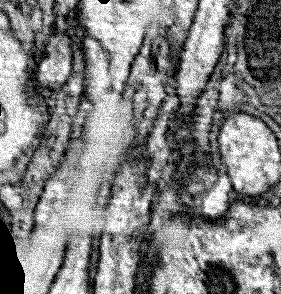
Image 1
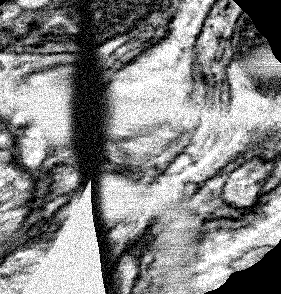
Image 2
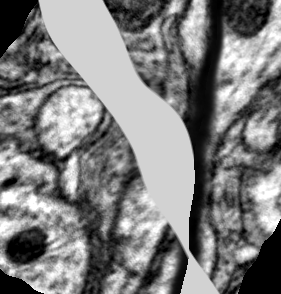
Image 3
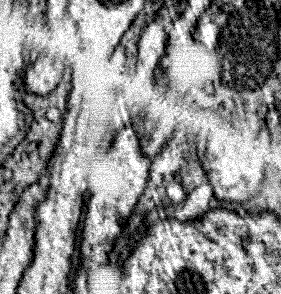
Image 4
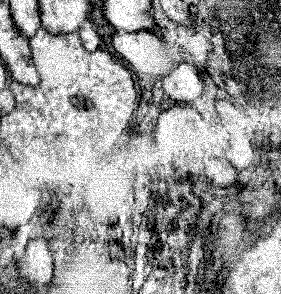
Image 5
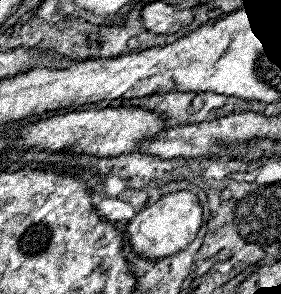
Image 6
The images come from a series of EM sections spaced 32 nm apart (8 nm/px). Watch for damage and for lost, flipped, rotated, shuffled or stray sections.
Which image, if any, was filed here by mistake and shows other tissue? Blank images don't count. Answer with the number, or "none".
5

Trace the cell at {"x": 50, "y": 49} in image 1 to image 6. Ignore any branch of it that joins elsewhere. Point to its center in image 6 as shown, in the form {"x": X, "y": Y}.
{"x": 161, "y": 18}

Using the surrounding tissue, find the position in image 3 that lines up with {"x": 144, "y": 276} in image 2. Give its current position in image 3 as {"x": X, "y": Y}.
{"x": 223, "y": 228}

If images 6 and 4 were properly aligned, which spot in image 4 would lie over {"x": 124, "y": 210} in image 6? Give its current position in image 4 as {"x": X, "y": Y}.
{"x": 201, "y": 193}

